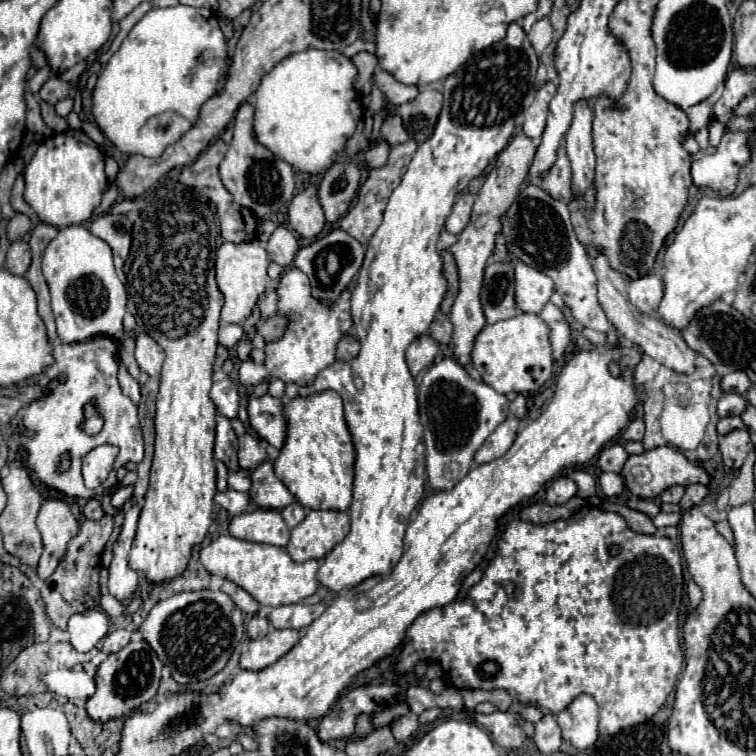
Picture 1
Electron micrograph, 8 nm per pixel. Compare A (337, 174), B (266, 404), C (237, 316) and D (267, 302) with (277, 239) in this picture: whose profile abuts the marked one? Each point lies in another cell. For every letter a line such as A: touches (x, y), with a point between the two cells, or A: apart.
A: apart
B: apart
C: touches (266, 253)
D: apart

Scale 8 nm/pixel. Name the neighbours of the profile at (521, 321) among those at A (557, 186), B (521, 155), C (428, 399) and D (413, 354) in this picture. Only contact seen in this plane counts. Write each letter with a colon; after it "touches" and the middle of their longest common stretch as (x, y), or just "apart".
A: apart
B: touches (474, 344)
C: touches (491, 386)
D: apart

